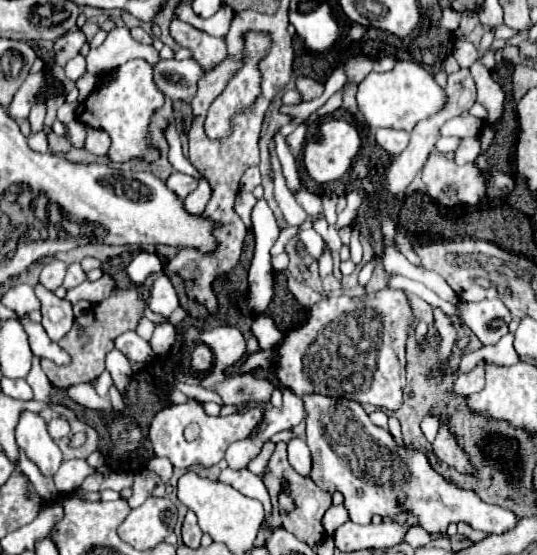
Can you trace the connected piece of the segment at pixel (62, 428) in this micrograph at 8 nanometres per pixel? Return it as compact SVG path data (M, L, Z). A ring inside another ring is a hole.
M53 417L53 419L51 419L51 423L49 423L49 435L51 435L53 439L67 437L69 433L71 433L71 427L69 427L69 423L67 423L65 419L61 419L61 417Z

